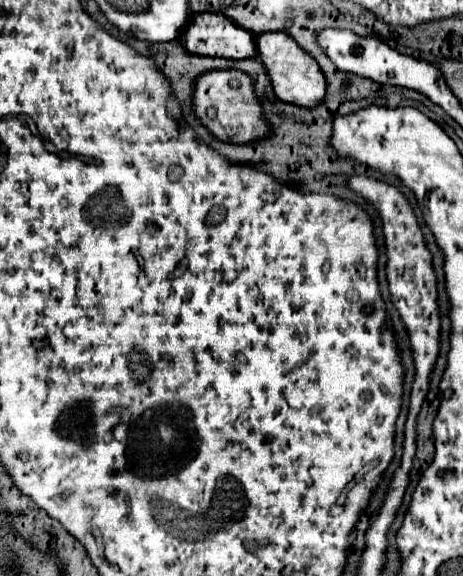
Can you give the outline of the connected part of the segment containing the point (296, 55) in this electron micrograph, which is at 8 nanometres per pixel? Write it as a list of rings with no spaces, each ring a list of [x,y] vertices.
[[[282,31],[264,33],[264,35],[258,35],[256,45],[258,45],[258,57],[268,67],[268,75],[272,79],[276,97],[280,97],[286,103],[292,103],[298,107],[308,107],[308,109],[322,105],[324,95],[326,95],[324,73],[312,57],[306,57],[306,53],[302,49],[298,49],[298,43],[290,35],[282,33]]]

